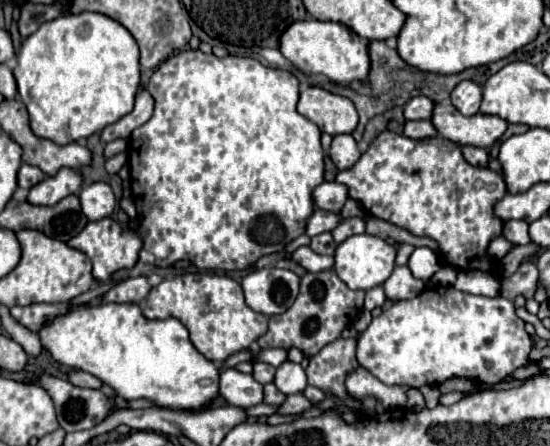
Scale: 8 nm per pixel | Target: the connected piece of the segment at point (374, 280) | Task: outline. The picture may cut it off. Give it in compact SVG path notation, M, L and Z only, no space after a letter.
M371 234L351 236L335 250L335 272L351 290L371 290L375 286L381 286L391 276L395 268L395 256L397 248L389 246L385 240L377 236Z

